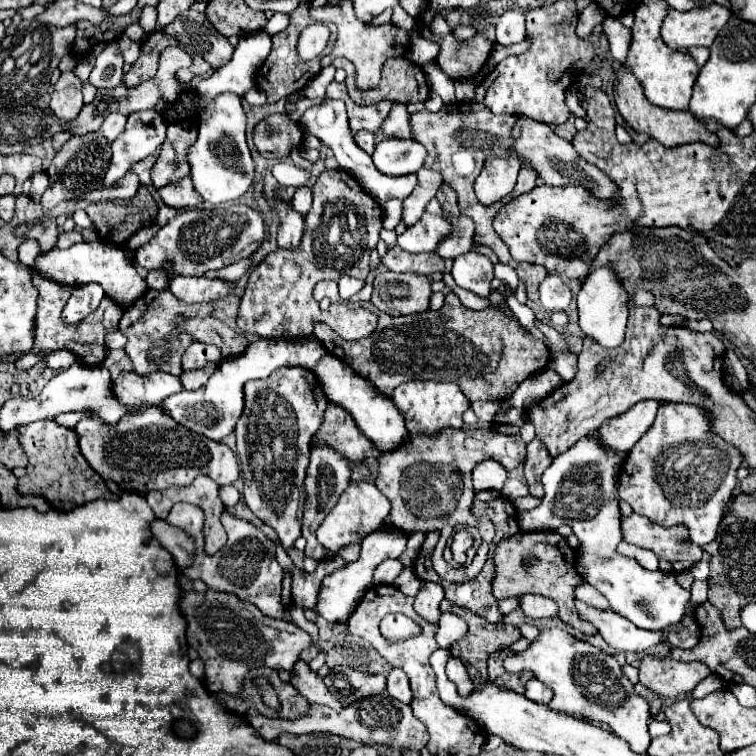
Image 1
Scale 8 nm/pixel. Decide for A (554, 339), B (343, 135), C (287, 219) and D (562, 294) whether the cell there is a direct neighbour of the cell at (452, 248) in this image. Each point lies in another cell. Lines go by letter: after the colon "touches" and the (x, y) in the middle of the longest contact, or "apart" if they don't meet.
A: apart
B: apart
C: apart
D: apart

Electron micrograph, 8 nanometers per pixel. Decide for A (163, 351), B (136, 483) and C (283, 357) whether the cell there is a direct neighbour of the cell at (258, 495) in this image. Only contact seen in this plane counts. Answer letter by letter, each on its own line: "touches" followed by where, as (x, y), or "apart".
A: apart
B: touches (238, 462)
C: touches (261, 378)

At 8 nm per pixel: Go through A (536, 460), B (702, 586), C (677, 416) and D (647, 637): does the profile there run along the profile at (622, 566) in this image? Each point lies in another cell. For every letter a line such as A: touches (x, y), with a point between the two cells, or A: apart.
A: touches (541, 478)
B: touches (690, 602)
C: touches (619, 476)
D: touches (635, 624)

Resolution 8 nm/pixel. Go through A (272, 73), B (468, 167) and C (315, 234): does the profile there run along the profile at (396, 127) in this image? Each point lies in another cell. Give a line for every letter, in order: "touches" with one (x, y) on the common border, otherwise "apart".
A: apart
B: touches (410, 126)
C: apart

